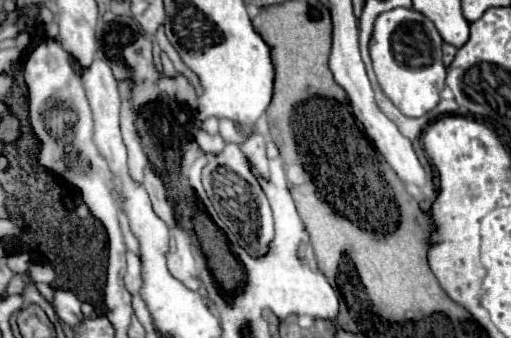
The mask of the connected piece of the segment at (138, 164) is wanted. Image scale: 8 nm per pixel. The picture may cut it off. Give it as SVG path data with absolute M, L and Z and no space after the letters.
M118 82L118 90L122 96L122 114L120 114L120 122L122 122L122 136L124 136L124 144L128 148L128 166L130 166L130 174L132 178L140 180L144 178L144 168L146 168L146 154L142 150L142 144L138 140L136 128L134 128L134 116L130 110L130 82Z

